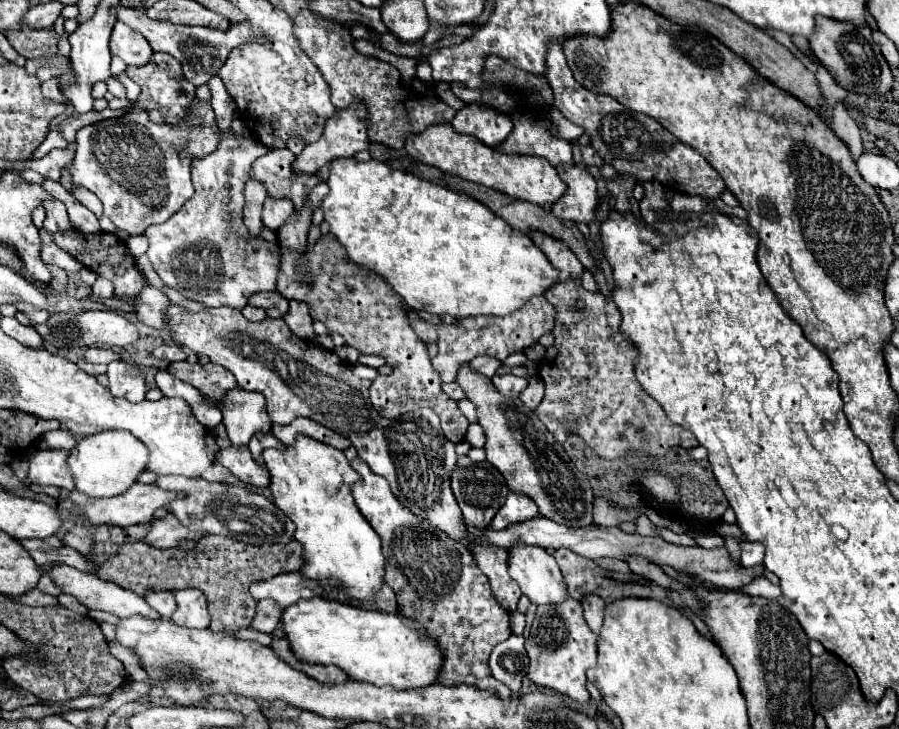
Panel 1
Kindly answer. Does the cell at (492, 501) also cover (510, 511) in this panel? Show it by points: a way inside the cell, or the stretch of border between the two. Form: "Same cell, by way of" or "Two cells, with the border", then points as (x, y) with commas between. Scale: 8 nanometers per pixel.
Two cells, with the border (496, 515), (496, 513), (498, 513), (498, 511), (500, 510), (500, 507), (502, 507), (503, 502), (506, 502), (506, 497), (509, 492)

